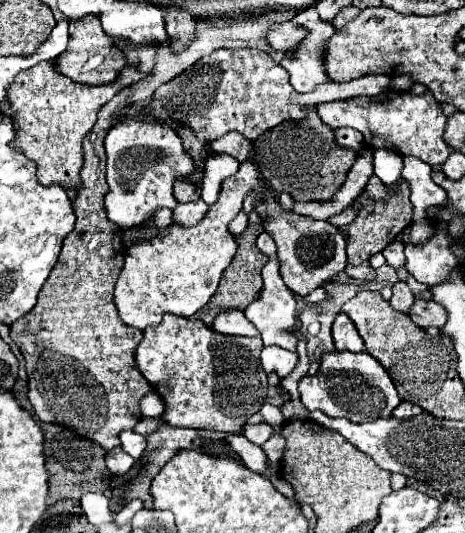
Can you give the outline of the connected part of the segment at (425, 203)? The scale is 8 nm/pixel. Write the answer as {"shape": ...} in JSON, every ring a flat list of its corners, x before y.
{"shape":[[402,156,404,168,402,168,402,178,410,182,412,190,412,204,414,204,414,222,424,218,426,208,430,206,444,206,446,204,446,192,436,186,430,178,430,166,422,162,420,158,414,156]]}

